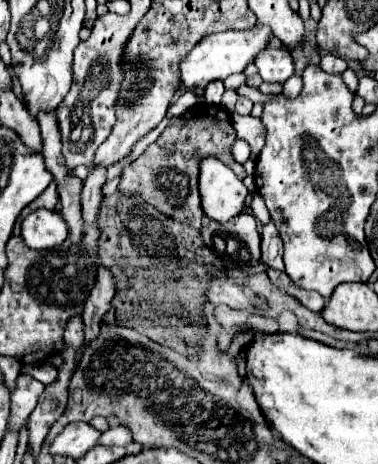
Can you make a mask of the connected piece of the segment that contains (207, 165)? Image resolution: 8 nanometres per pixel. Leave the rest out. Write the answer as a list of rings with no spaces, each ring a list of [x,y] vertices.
[[[206,158],[200,164],[200,196],[204,214],[214,222],[226,224],[244,210],[248,190],[226,164]]]

